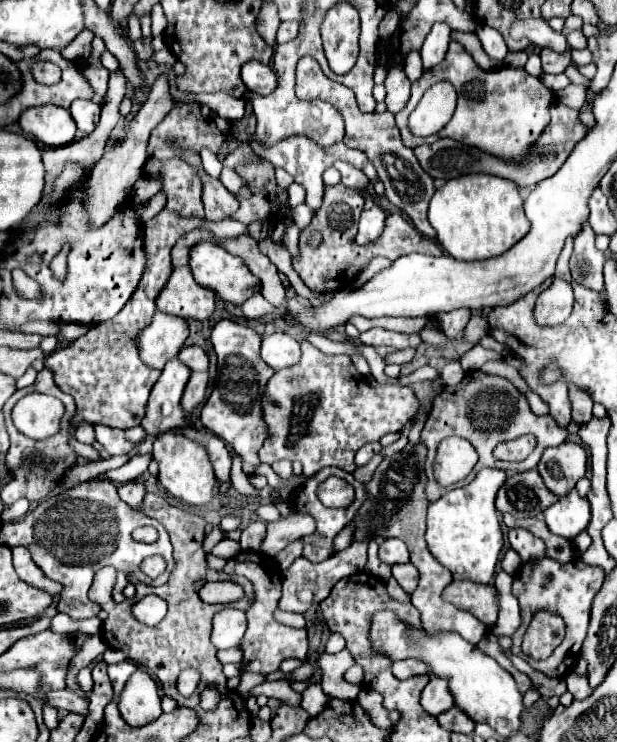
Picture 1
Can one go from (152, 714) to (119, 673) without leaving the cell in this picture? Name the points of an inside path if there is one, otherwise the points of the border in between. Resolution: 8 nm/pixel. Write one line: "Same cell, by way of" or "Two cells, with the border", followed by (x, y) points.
Two cells, with the border (115, 698), (118, 698), (121, 695), (123, 688), (126, 686), (126, 683), (132, 678), (132, 675), (135, 674), (135, 672), (137, 672), (139, 668)

